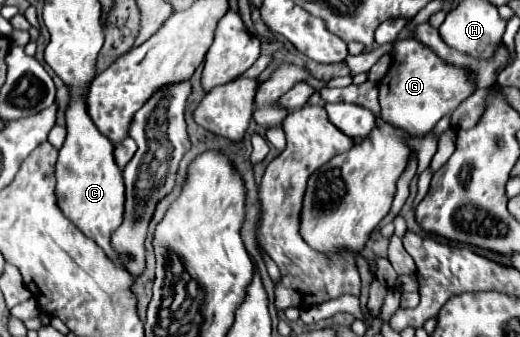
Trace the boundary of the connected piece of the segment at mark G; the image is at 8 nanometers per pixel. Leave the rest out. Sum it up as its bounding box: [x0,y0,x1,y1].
[378,37,476,135]

